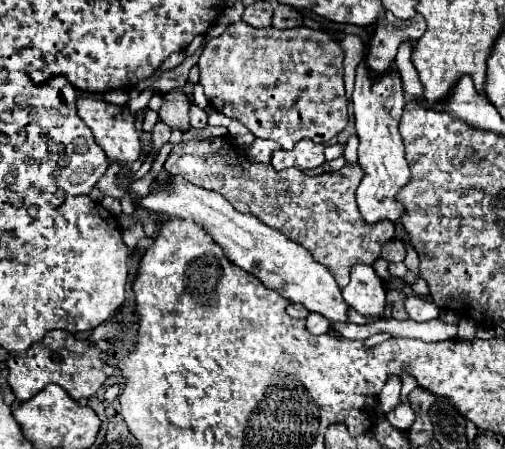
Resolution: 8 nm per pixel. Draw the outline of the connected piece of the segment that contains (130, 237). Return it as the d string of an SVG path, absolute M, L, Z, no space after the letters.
M134 224L134 226L130 226L128 230L124 230L124 234L122 234L122 240L124 240L124 244L126 244L128 250L136 250L136 246L138 246L138 242L140 242L142 238L144 238L142 224Z

